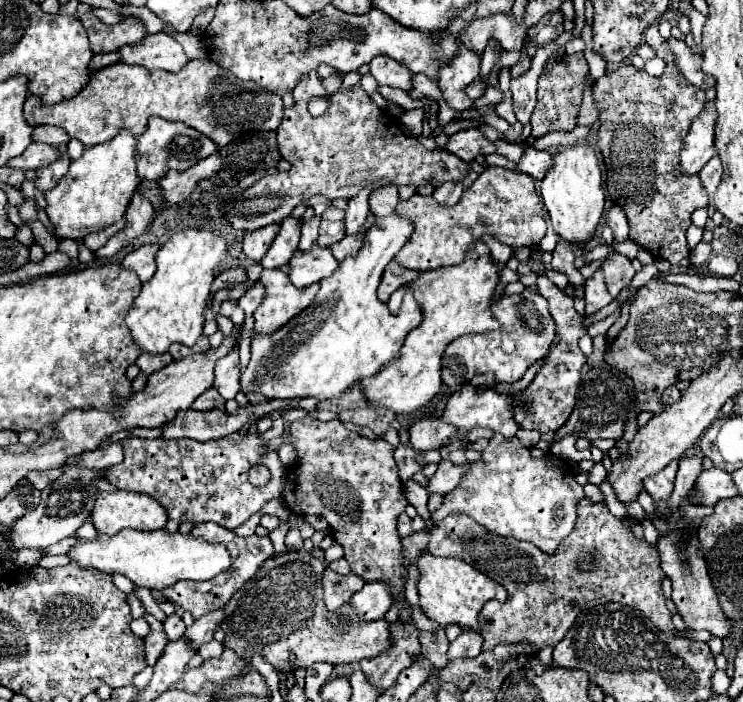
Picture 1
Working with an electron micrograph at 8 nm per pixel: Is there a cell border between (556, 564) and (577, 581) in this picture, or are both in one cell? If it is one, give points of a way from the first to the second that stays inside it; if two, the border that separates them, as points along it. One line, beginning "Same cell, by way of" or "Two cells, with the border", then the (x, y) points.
Same cell, by way of (577, 580)

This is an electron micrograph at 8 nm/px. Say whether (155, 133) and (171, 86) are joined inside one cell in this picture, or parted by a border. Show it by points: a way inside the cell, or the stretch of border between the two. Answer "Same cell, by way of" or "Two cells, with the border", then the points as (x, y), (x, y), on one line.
Two cells, with the border (137, 139), (146, 131), (148, 120), (152, 116), (159, 116), (164, 118), (164, 120), (180, 121), (187, 124), (190, 128), (208, 136), (219, 147)

